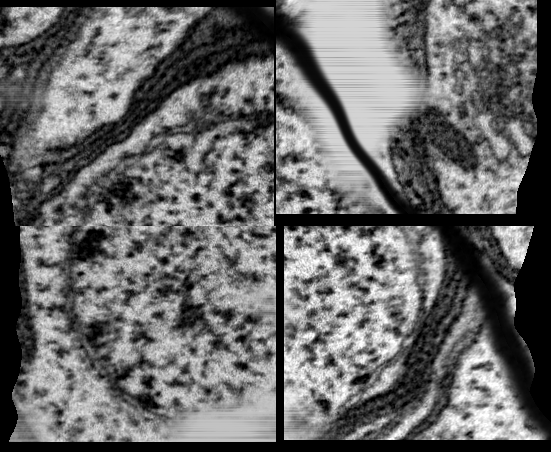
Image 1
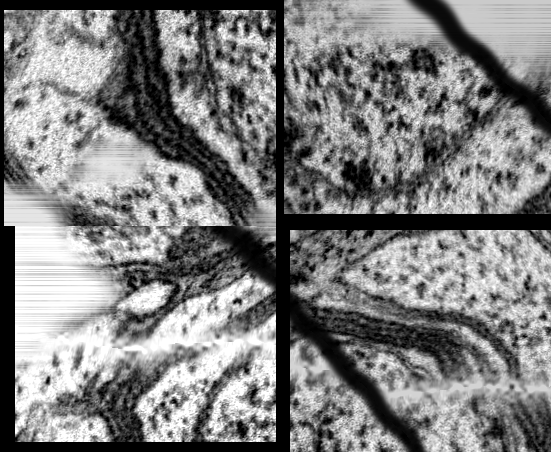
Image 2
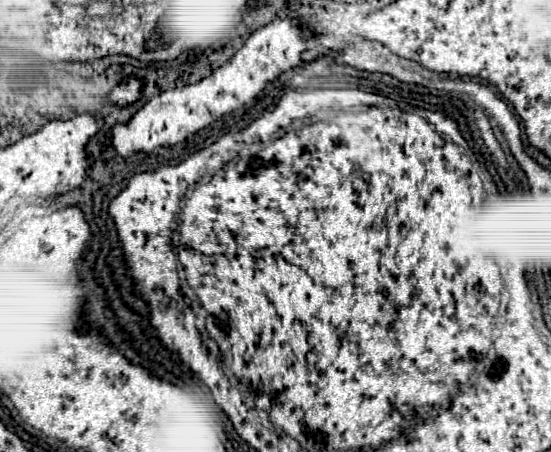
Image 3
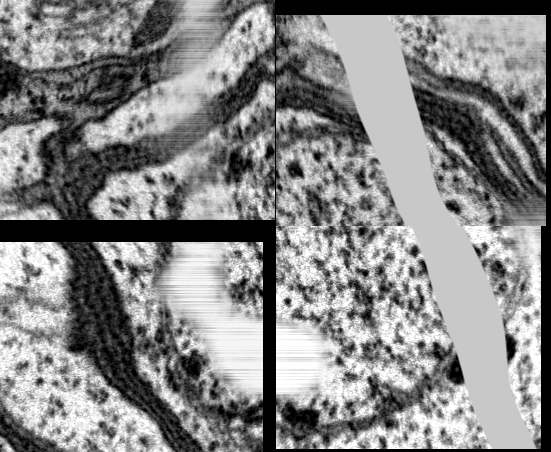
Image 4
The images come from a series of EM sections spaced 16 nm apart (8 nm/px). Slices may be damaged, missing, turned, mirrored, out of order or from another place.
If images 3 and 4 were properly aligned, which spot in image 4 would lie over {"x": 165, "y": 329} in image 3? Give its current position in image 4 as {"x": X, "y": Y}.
{"x": 139, "y": 365}

